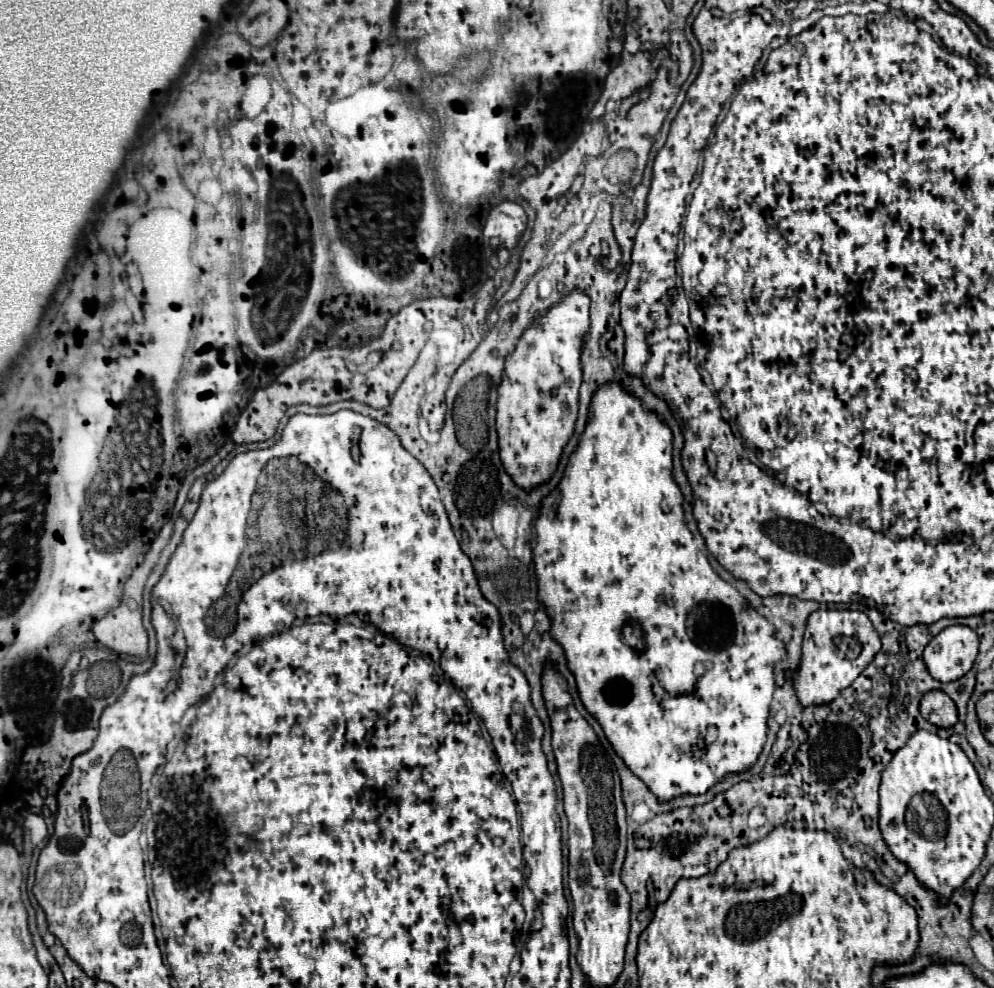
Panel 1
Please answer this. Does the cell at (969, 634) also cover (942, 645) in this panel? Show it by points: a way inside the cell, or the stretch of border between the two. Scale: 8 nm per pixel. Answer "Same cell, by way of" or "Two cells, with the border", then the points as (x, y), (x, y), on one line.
Same cell, by way of (950, 639)

